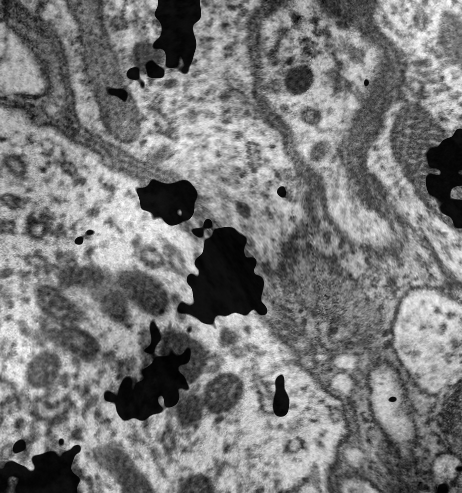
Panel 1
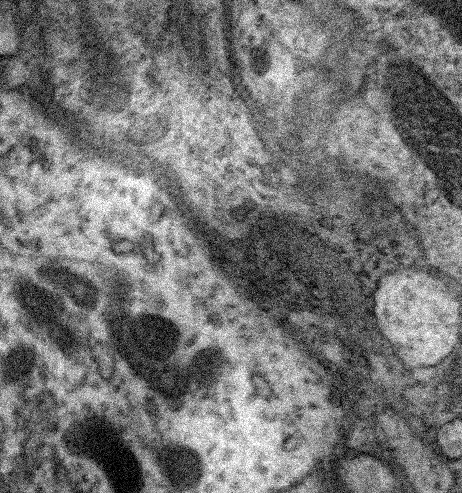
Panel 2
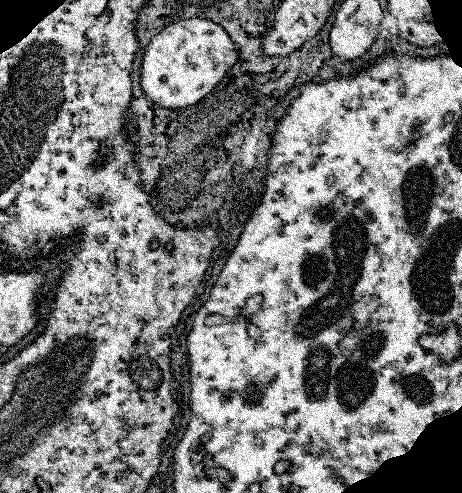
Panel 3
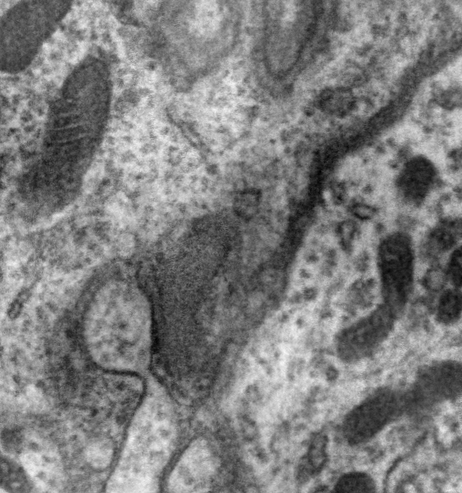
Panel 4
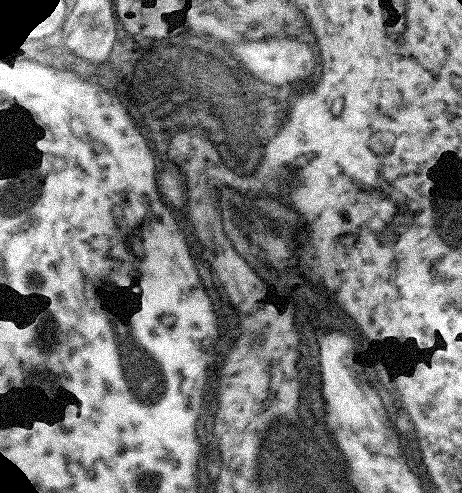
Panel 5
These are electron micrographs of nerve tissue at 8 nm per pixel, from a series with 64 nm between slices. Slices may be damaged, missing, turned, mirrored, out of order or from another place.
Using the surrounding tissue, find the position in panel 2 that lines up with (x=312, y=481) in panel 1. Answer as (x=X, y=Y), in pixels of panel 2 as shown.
(x=317, y=476)

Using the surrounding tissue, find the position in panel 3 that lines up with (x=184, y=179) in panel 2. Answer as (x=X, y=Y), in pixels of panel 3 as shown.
(x=172, y=312)

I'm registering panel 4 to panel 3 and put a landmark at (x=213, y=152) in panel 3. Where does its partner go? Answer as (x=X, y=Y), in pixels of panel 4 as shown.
(x=202, y=289)

